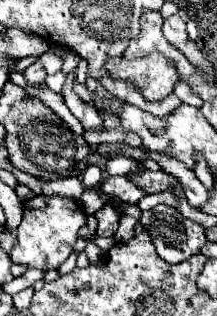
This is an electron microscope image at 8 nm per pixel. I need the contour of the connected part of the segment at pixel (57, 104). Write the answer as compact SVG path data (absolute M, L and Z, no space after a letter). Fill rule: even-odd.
M32 88L30 90L30 94L34 94L34 96L40 96L42 100L44 100L44 104L46 106L50 106L68 126L70 126L70 130L74 130L74 134L82 134L84 136L84 128L82 128L82 124L78 122L78 118L74 118L74 114L68 110L68 106L64 104L64 100L56 94L56 92L52 92L52 90L48 90L48 88L44 88L44 90L36 90L36 88Z

